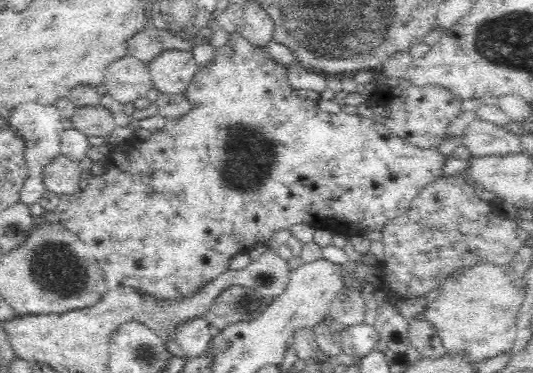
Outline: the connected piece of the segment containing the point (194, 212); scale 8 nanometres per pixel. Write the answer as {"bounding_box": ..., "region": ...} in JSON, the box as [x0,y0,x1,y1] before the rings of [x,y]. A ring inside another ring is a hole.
{"bounding_box":[56,32,446,298],"region":[[[232,32],[228,38],[228,42],[224,46],[216,47],[215,54],[199,68],[198,72],[194,75],[191,85],[185,90],[184,94],[186,99],[190,102],[190,109],[183,114],[182,117],[168,119],[162,129],[158,129],[156,132],[152,133],[148,140],[140,142],[138,146],[134,144],[132,146],[132,140],[130,142],[122,143],[118,146],[112,146],[108,151],[107,159],[105,160],[105,165],[107,171],[99,176],[93,176],[89,174],[84,174],[80,179],[78,188],[76,192],[70,194],[58,195],[58,206],[56,207],[56,220],[60,221],[62,224],[66,225],[72,232],[77,232],[78,236],[81,236],[82,240],[86,241],[89,250],[94,254],[94,257],[101,261],[103,267],[105,268],[106,276],[108,277],[108,286],[110,289],[118,288],[118,286],[135,286],[138,290],[142,292],[149,292],[158,298],[178,298],[178,296],[184,296],[184,294],[190,294],[194,290],[198,290],[200,286],[204,286],[210,278],[222,274],[224,270],[229,268],[230,259],[238,254],[252,253],[255,254],[266,242],[272,238],[272,235],[279,230],[290,229],[293,224],[298,224],[305,222],[308,225],[316,228],[326,228],[334,233],[342,234],[347,237],[351,237],[356,233],[368,232],[372,230],[382,230],[384,225],[392,218],[398,216],[403,209],[407,208],[407,205],[411,203],[411,200],[416,196],[420,188],[424,188],[426,184],[436,180],[441,175],[441,168],[446,159],[442,156],[437,149],[424,149],[420,150],[404,141],[404,139],[396,136],[388,127],[384,126],[382,122],[374,122],[368,118],[363,118],[357,114],[345,114],[341,112],[339,114],[328,114],[324,110],[319,110],[317,97],[311,94],[305,94],[303,92],[297,91],[294,94],[293,86],[289,83],[288,78],[289,66],[280,64],[262,45],[254,45],[242,37],[242,32]]]}

